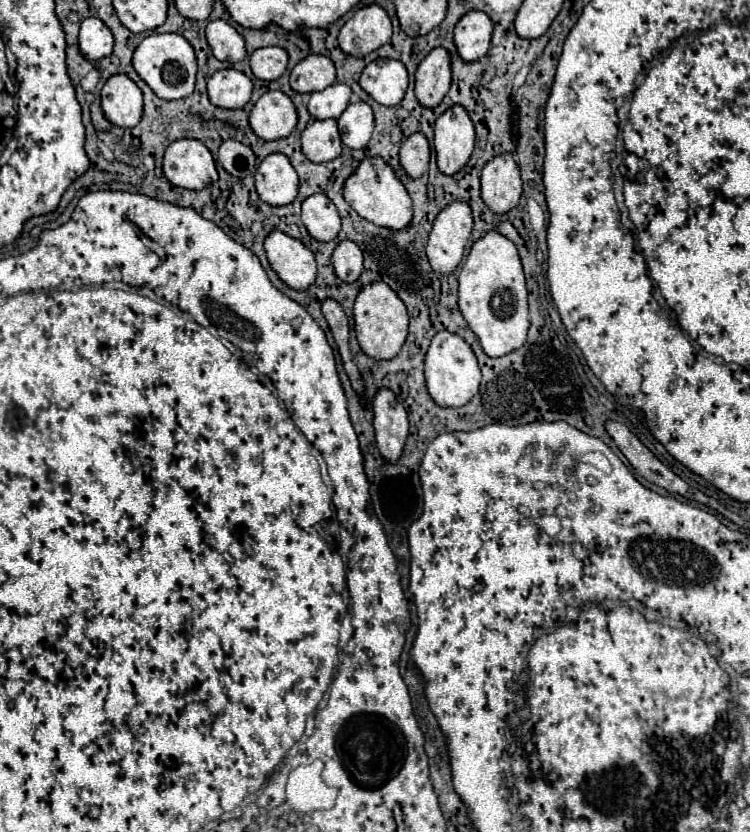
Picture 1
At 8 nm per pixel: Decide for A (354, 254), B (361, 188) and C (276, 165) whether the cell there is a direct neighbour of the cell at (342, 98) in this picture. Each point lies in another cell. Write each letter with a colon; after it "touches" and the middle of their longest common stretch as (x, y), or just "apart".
A: apart
B: apart
C: apart

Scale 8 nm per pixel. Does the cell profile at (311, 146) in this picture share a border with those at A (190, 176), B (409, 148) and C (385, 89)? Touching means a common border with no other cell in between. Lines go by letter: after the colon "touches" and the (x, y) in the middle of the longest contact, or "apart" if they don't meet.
A: apart
B: apart
C: apart

